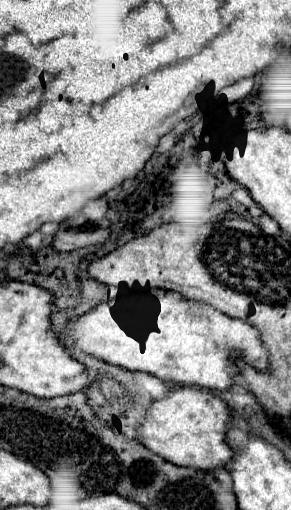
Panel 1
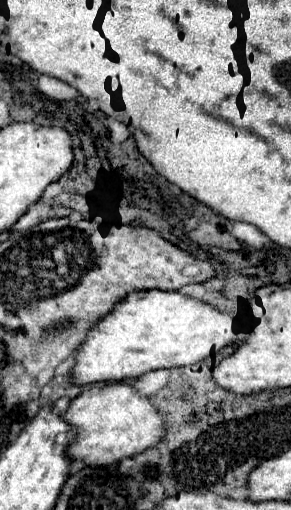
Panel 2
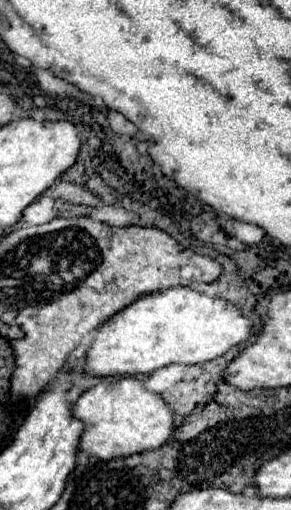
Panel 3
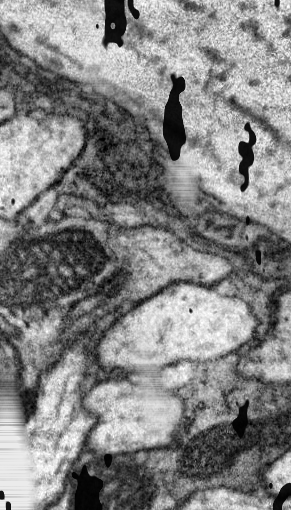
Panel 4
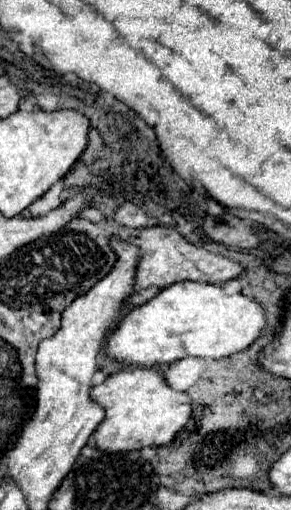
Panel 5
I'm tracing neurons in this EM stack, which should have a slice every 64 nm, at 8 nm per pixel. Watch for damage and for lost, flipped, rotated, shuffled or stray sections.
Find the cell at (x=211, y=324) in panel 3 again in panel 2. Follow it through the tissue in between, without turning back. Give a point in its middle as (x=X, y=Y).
(x=154, y=330)

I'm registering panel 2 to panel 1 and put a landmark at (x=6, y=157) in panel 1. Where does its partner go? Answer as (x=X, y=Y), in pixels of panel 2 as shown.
(x=284, y=157)

